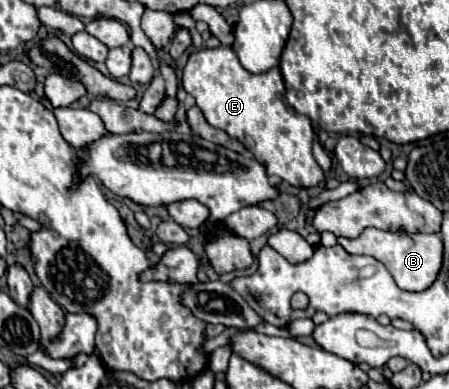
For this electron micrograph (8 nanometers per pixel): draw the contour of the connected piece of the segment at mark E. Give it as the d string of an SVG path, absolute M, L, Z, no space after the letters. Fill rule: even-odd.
M202 47L190 53L182 85L196 99L206 121L246 145L268 167L268 175L276 175L294 187L314 187L324 181L324 171L312 155L314 131L310 119L286 107L284 81L278 67L252 75L242 67L232 47Z

